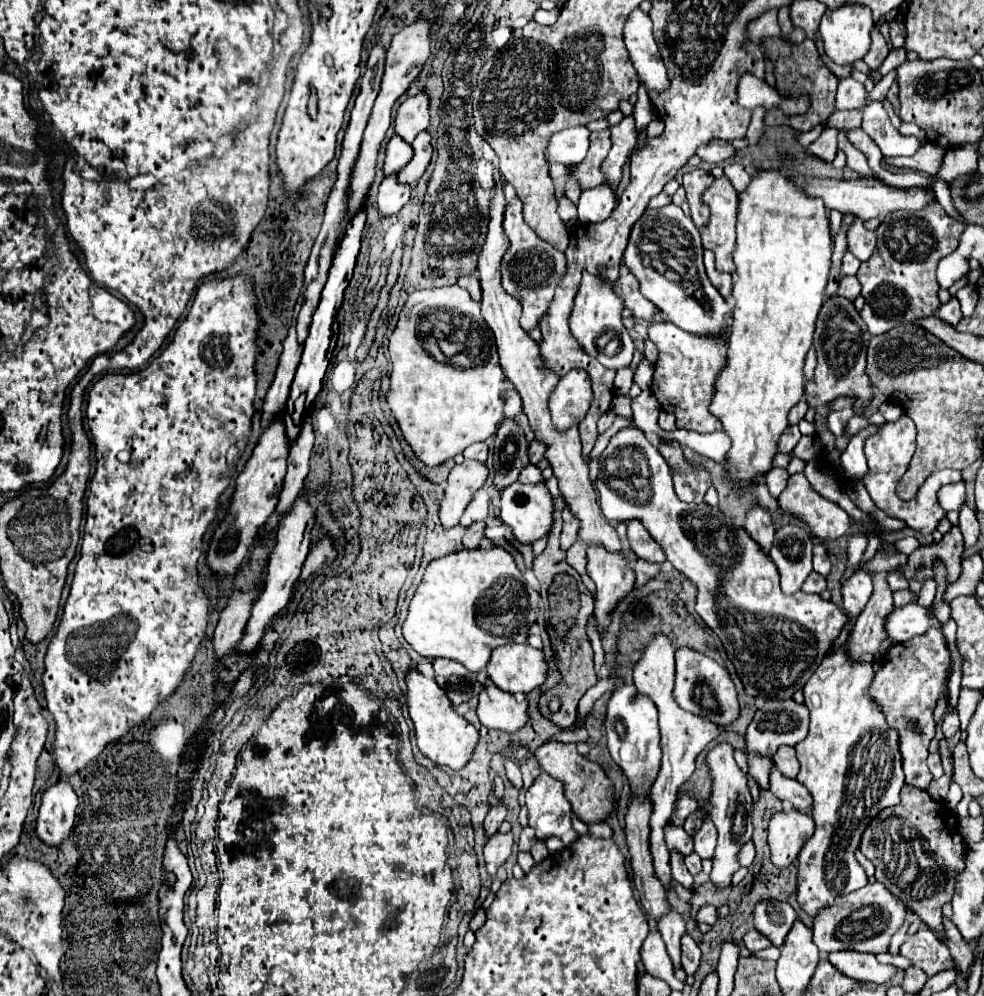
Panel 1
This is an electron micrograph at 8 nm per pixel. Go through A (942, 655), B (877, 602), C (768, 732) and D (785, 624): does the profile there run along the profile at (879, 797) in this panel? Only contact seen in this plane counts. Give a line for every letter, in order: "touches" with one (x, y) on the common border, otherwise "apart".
A: touches (888, 726)
B: touches (849, 656)
C: touches (808, 725)
D: touches (815, 669)

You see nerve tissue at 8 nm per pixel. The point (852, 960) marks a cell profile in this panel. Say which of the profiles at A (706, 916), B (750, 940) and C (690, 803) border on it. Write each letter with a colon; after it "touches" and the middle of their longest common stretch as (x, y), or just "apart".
A: apart
B: apart
C: apart

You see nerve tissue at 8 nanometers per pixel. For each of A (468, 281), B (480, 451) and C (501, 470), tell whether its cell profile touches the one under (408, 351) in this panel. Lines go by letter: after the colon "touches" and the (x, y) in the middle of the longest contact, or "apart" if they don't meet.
A: touches (468, 293)
B: touches (474, 443)
C: touches (497, 429)

